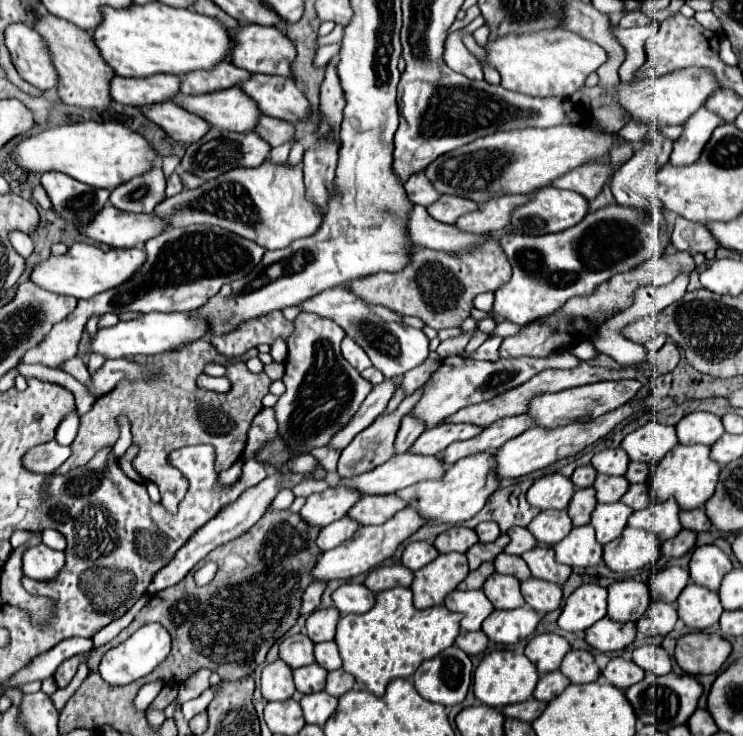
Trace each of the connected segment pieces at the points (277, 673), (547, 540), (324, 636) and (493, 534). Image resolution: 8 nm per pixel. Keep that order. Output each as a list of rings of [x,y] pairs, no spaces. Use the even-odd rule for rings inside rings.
[[[281,659],[269,663],[261,673],[261,693],[267,701],[287,701],[295,693],[293,675],[289,665]]]
[[[549,509],[549,511],[541,511],[541,513],[533,519],[533,523],[527,525],[527,529],[533,533],[533,537],[535,537],[539,543],[555,545],[555,543],[559,543],[565,535],[569,535],[569,531],[573,529],[573,525],[571,525],[571,519],[569,519],[567,511]]]
[[[335,607],[329,609],[317,609],[315,613],[311,613],[307,617],[307,637],[313,643],[321,643],[321,641],[333,641],[335,637],[335,629],[337,629],[337,621],[339,621],[339,611]]]
[[[493,521],[479,523],[479,525],[475,527],[475,533],[479,535],[479,541],[481,541],[481,543],[491,543],[491,541],[495,541],[495,539],[501,535],[497,523],[493,523]]]

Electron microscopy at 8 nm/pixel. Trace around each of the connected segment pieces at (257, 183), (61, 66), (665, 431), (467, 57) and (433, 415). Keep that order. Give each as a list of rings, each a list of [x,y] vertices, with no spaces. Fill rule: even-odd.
[[[269,159],[257,169],[239,167],[219,175],[211,183],[197,189],[181,191],[155,207],[155,213],[169,221],[171,227],[187,227],[193,223],[221,225],[265,249],[283,249],[293,241],[311,237],[323,221],[319,207],[305,197],[301,167],[275,165]]]
[[[51,13],[39,15],[37,19],[31,19],[29,25],[37,29],[43,39],[47,41],[53,57],[53,65],[59,73],[59,97],[67,105],[75,105],[81,109],[105,109],[111,103],[111,79],[115,77],[115,71],[105,63],[101,53],[91,41],[91,33],[77,29],[73,23],[53,17]]]
[[[652,420],[629,433],[621,441],[621,447],[627,451],[631,461],[643,461],[653,465],[661,461],[677,443],[679,441],[675,426],[661,425]]]
[[[477,17],[473,23],[469,23],[465,29],[453,31],[449,33],[445,41],[445,50],[443,59],[447,63],[447,67],[451,67],[453,71],[469,77],[469,79],[483,79],[483,71],[481,71],[481,63],[469,53],[469,49],[463,43],[463,36],[467,33],[473,33],[485,23],[483,17]]]
[[[559,351],[549,357],[523,357],[523,359],[499,359],[499,361],[473,361],[463,357],[447,357],[441,361],[439,369],[431,375],[431,379],[423,387],[423,395],[417,405],[411,409],[411,415],[425,423],[427,429],[441,425],[449,415],[457,413],[463,407],[489,401],[503,391],[523,385],[533,375],[545,369],[571,369],[577,367],[579,359],[569,351]]]

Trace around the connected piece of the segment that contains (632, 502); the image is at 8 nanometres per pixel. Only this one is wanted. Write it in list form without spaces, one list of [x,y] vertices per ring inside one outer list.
[[[645,483],[639,485],[629,485],[627,493],[621,497],[621,501],[625,505],[629,505],[631,509],[645,509],[649,505],[649,487]]]

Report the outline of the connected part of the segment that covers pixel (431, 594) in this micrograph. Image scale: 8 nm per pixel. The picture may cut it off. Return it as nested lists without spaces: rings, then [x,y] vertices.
[[[463,553],[439,555],[429,567],[415,573],[411,585],[413,603],[417,609],[429,609],[441,605],[443,599],[467,577],[467,557]]]

